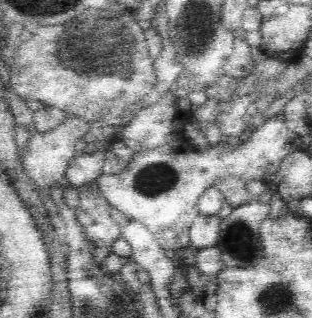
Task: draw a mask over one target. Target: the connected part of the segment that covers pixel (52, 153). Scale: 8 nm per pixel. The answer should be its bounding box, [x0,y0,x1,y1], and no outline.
[21,115,91,191]

